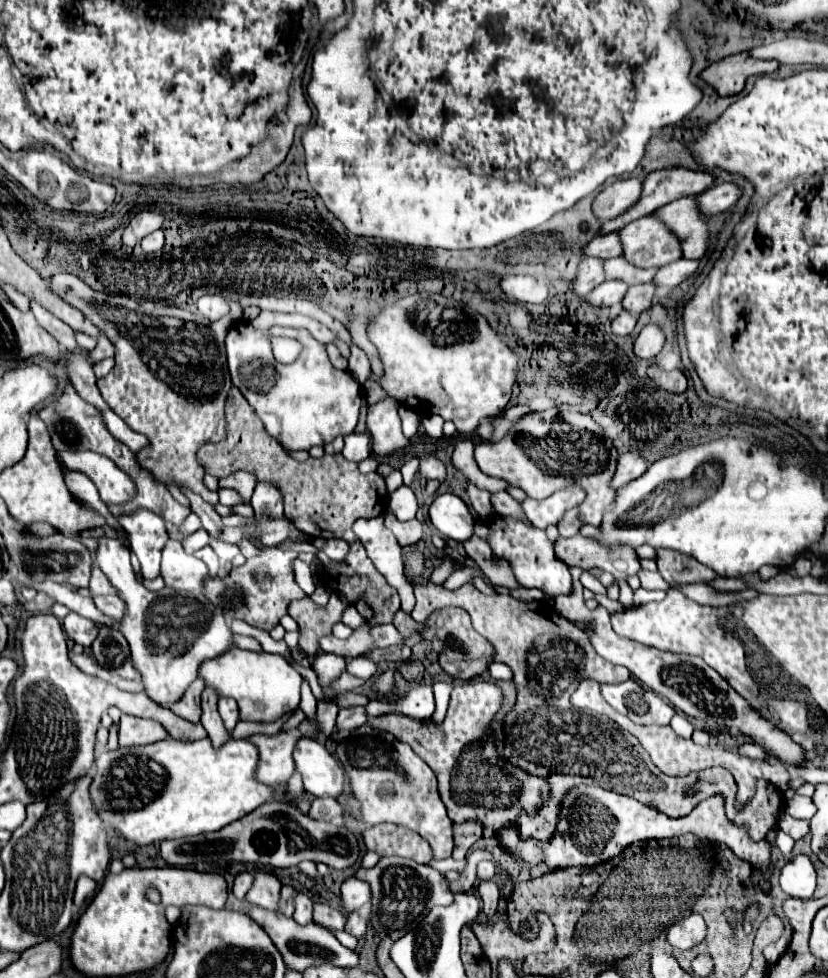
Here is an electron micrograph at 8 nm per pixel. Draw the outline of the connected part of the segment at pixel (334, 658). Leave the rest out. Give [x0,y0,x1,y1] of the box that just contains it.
[313,653,345,697]

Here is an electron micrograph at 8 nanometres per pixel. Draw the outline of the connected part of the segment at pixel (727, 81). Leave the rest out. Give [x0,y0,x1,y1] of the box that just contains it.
[699,53,779,97]

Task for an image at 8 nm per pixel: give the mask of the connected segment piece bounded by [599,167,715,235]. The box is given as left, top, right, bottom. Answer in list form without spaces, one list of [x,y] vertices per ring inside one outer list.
[[[673,167],[673,169],[661,169],[661,171],[653,171],[649,173],[645,179],[643,179],[643,189],[641,189],[641,197],[639,201],[629,207],[625,213],[621,213],[619,217],[611,219],[611,221],[605,221],[599,229],[599,235],[607,235],[611,231],[617,231],[621,227],[625,227],[627,223],[639,219],[639,217],[645,217],[649,213],[653,213],[653,209],[659,209],[661,205],[665,203],[671,203],[675,199],[681,199],[681,197],[691,197],[691,195],[699,195],[703,193],[705,189],[709,189],[713,185],[713,177],[709,173],[699,173],[699,171],[689,171],[689,169],[681,169],[681,167]]]

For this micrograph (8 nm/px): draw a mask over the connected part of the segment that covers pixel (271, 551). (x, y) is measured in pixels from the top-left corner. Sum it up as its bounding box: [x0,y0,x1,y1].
[203,541,307,631]

